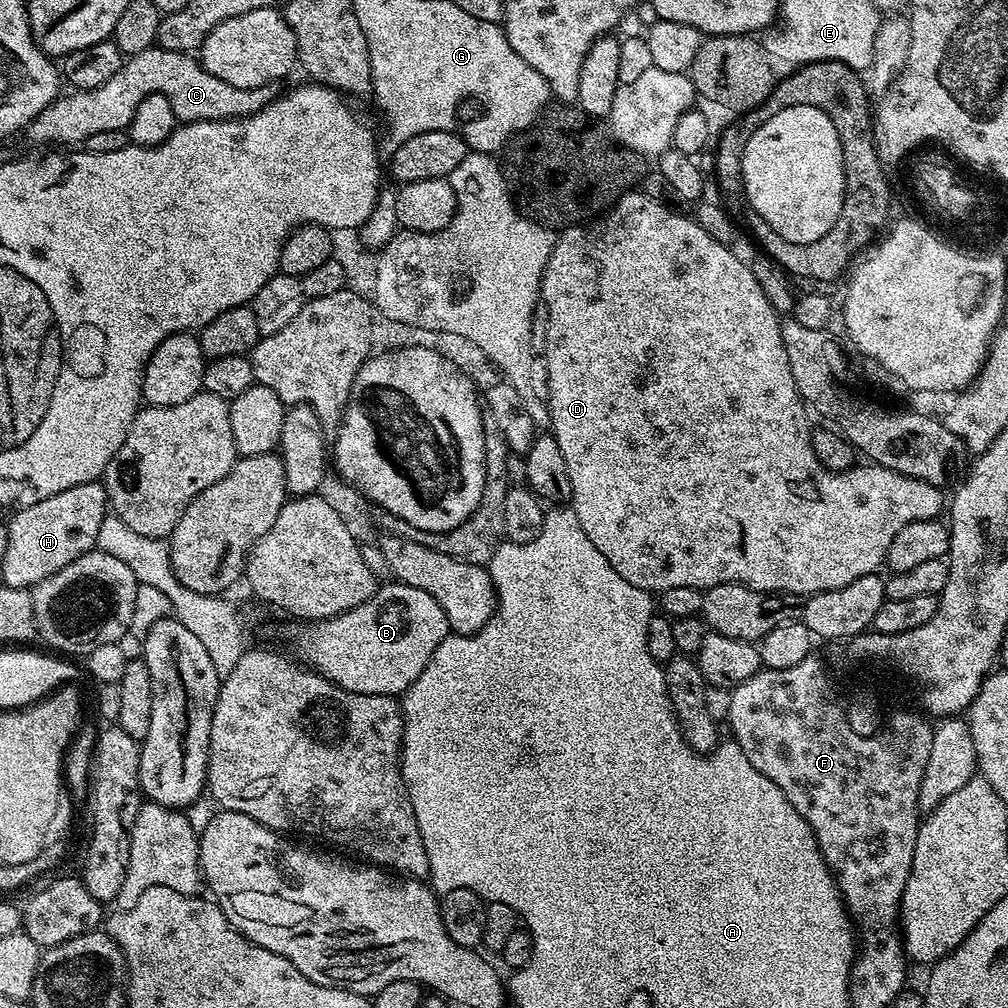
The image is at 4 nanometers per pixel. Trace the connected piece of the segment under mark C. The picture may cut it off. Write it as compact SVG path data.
M153 46L142 50L142 54L127 57L124 65L118 70L118 74L102 82L102 86L91 90L72 90L69 91L69 96L67 94L57 96L53 104L46 106L46 110L38 114L38 118L28 123L26 136L29 136L36 144L83 145L84 140L90 138L90 134L127 129L129 122L134 118L138 102L142 102L144 98L155 92L167 98L177 121L187 122L189 120L238 120L241 116L249 116L272 103L278 95L278 88L276 84L263 84L257 88L230 86L230 82L222 82L222 78L214 78L214 74L210 74L210 70L206 70L195 55Z

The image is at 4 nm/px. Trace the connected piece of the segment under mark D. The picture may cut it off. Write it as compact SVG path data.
M633 190L616 201L599 218L563 229L556 237L556 245L546 262L546 270L540 283L542 308L543 311L544 308L548 311L548 329L544 332L544 364L548 367L546 407L550 417L550 425L552 424L550 434L558 442L558 450L562 450L562 459L566 462L566 474L570 474L570 490L572 491L570 506L574 510L582 530L586 530L586 538L590 538L590 542L594 542L594 546L598 546L598 550L602 550L602 558L606 558L606 562L610 562L610 566L614 566L614 570L618 570L618 574L622 574L622 578L626 578L626 582L630 582L630 586L638 586L653 594L674 590L674 586L690 586L707 590L719 584L745 584L754 590L789 592L795 596L807 598L826 590L838 590L842 586L850 586L850 582L854 582L858 578L873 575L879 569L876 567L881 567L885 563L887 550L899 531L906 524L912 522L937 519L943 506L945 509L946 496L940 492L942 490L939 485L898 474L897 471L892 471L878 463L860 462L844 472L832 472L826 466L822 466L822 462L818 462L818 454L814 454L814 446L812 445L813 429L808 428L808 414L810 415L810 412L803 397L800 396L797 386L795 386L794 377L790 372L790 362L787 361L786 347L783 346L782 330L780 329L781 317L770 306L770 302L767 301L749 265L744 260L740 261L732 253L734 251L731 247L716 242L691 215L679 216L678 213L671 212L667 208L668 206L667 203L659 200L646 198L643 191Z

